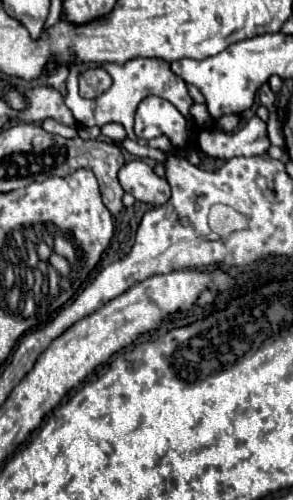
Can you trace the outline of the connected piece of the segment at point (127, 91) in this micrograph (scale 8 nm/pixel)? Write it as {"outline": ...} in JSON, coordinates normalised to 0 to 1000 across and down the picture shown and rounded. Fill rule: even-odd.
{"outline":[[[454,118],[454,126],[427,126],[427,134],[399,134],[392,126],[352,126],[338,134],[352,134],[379,158],[386,158],[386,170],[372,182],[358,182],[345,194],[331,198],[283,198],[270,190],[270,150],[297,138],[317,138],[331,134],[331,126],[283,126],[283,130],[235,130],[235,154],[229,154],[229,194],[222,194],[222,206],[229,214],[249,222],[249,234],[263,238],[270,250],[297,250],[297,254],[317,254],[317,250],[338,250],[352,254],[358,246],[379,246],[379,242],[399,242],[427,254],[433,262],[433,274],[481,286],[481,290],[509,290],[509,294],[536,294],[549,302],[577,302],[590,298],[590,290],[577,286],[573,274],[549,270],[536,278],[468,278],[461,266],[454,266],[454,234],[461,234],[461,218],[468,218],[468,206],[481,198],[495,198],[502,190],[536,190],[536,194],[556,194],[570,198],[577,206],[590,206],[631,234],[652,230],[645,226],[645,214],[659,206],[659,198],[645,194],[638,186],[638,170],[618,154],[590,150],[590,142],[577,138],[577,126],[556,122],[556,118]]]}

